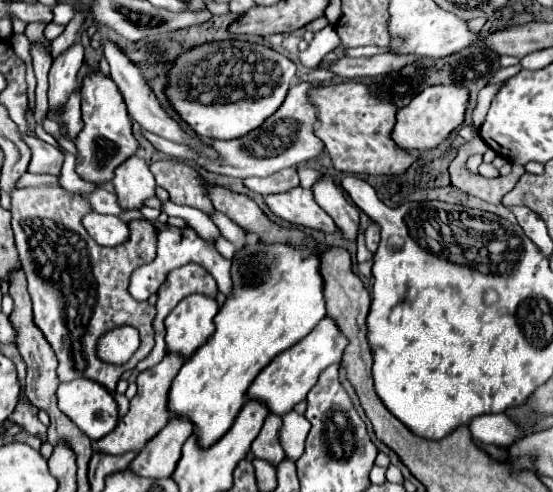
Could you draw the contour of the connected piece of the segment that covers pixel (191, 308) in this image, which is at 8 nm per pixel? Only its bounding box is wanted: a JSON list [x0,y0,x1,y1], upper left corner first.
[164,294,218,360]

